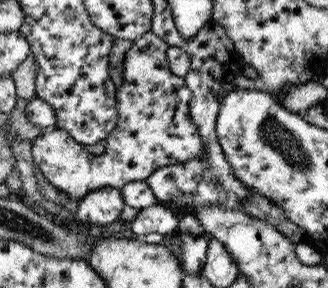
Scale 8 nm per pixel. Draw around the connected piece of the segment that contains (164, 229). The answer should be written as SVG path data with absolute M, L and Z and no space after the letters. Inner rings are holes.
M156 204L139 209L130 222L130 230L139 239L150 232L167 235L175 230L178 221L179 219L175 217L175 212L172 212L170 207Z

